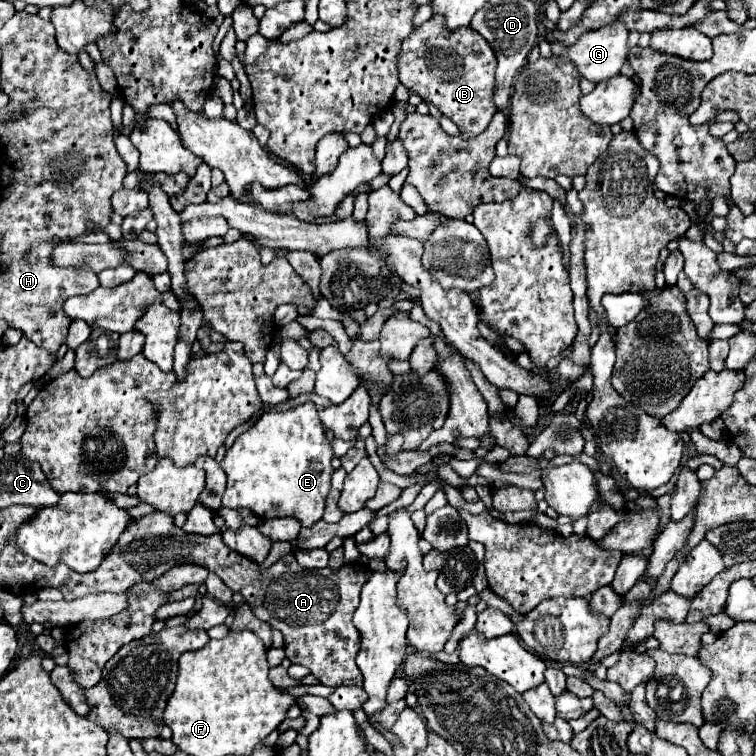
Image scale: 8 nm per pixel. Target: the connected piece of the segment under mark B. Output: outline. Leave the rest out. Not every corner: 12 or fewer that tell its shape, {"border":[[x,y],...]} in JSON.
{"border":[[431,17],[399,81],[471,139],[497,113],[495,53]]}

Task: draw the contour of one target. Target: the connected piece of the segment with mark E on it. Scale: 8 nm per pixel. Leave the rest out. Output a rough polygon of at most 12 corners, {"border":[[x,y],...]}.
{"border":[[315,403],[267,411],[219,463],[223,507],[311,527],[333,451]]}

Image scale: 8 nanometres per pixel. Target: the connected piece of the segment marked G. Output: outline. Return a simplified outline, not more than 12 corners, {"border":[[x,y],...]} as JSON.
{"border":[[625,25],[587,31],[559,57],[599,83],[619,75]]}

